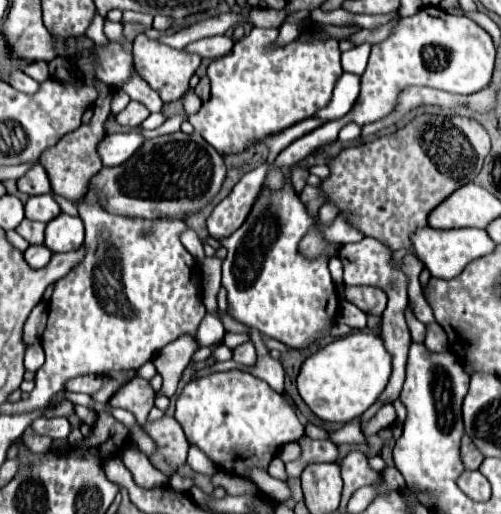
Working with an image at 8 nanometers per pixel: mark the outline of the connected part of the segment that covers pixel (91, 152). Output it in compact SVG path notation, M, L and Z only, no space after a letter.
M81 51L81 55L77 57L77 75L81 75L83 81L87 83L93 83L97 89L99 89L99 99L95 101L95 115L91 119L91 125L81 125L77 131L73 133L67 133L63 139L59 139L59 143L55 147L49 147L41 157L39 157L39 163L45 167L47 175L49 175L49 181L51 181L51 191L57 193L57 195L63 195L67 197L69 201L79 201L83 199L83 195L87 193L87 183L89 179L101 171L101 159L97 155L97 143L103 139L105 131L103 131L103 123L107 121L109 117L109 103L111 103L111 95L113 95L113 89L101 85L95 81L95 75L93 75L93 55L91 51Z

